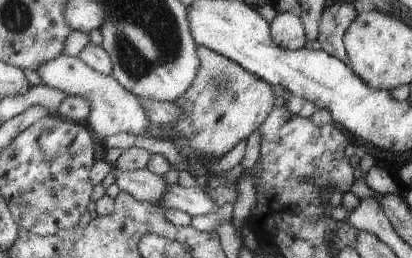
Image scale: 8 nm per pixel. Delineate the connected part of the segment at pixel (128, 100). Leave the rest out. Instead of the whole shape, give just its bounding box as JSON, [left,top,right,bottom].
[36,55,151,138]

